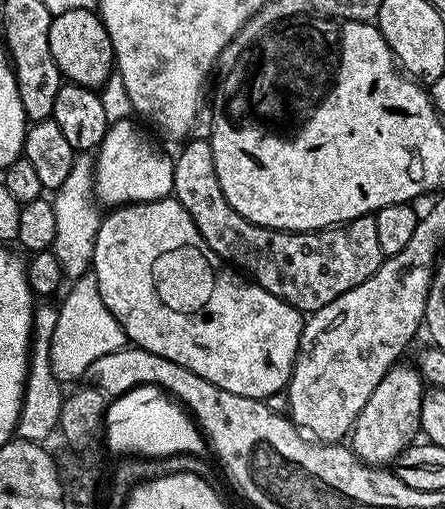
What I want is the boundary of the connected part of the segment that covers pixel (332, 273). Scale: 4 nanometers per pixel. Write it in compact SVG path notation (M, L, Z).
M207 139L191 140L183 145L185 148L181 150L180 157L177 155L174 160L174 199L184 207L186 214L190 214L194 226L198 226L198 234L202 234L206 246L210 246L221 261L243 270L255 283L294 306L301 314L311 314L322 310L322 306L330 306L330 302L342 298L346 290L354 290L354 286L366 282L366 278L375 274L384 263L386 258L382 254L382 246L378 246L376 217L372 214L349 220L346 224L322 228L318 232L283 232L277 228L263 228L242 218L242 214L226 202L226 194L222 194L222 186L218 186L211 143Z

